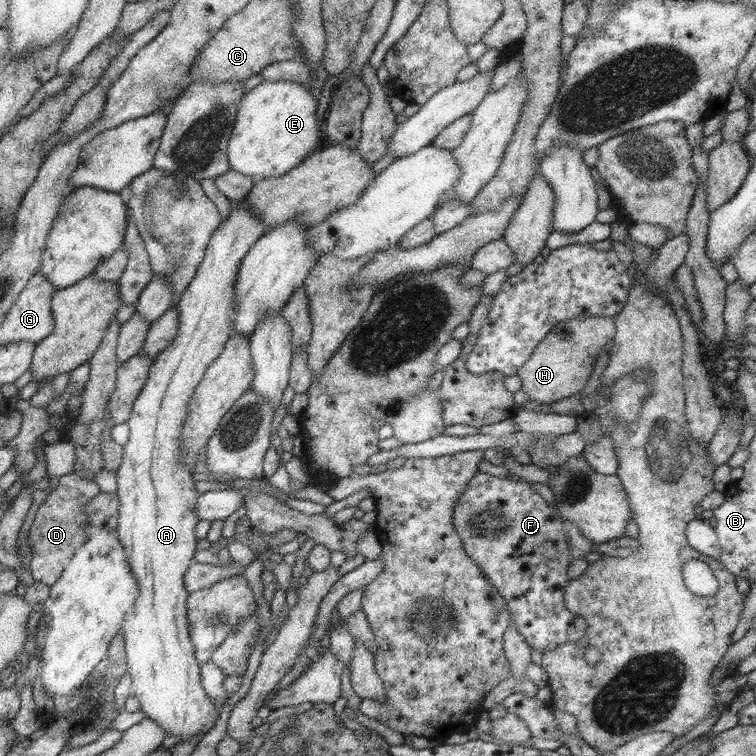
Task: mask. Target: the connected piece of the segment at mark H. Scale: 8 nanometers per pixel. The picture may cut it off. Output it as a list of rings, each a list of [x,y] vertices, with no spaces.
[[[579,316],[555,324],[550,332],[535,345],[533,353],[521,368],[517,376],[521,381],[521,390],[533,402],[562,401],[575,393],[587,383],[593,371],[593,364],[601,348],[607,348],[615,333],[614,317]]]

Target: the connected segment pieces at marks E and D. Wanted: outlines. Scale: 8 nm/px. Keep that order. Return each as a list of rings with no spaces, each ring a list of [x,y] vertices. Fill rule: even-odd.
[[[283,80],[261,82],[243,93],[227,143],[229,168],[255,181],[281,176],[297,166],[317,146],[317,100],[302,84]]]
[[[72,473],[53,479],[53,487],[47,492],[44,502],[39,505],[28,532],[28,542],[32,548],[29,560],[29,572],[33,580],[51,586],[62,573],[64,566],[75,550],[87,539],[83,534],[83,505],[99,493],[99,487],[94,481],[86,481],[84,478]]]

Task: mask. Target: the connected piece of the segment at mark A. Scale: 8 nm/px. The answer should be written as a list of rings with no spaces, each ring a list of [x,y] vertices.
[[[244,198],[241,201],[230,201],[230,203],[232,208],[227,220],[222,222],[213,234],[211,234],[211,238],[209,238],[209,242],[205,248],[204,258],[199,264],[198,270],[193,274],[193,278],[191,278],[191,282],[189,282],[185,290],[183,290],[183,294],[179,296],[179,302],[176,304],[177,312],[179,312],[178,334],[169,345],[161,350],[161,352],[158,352],[156,358],[151,363],[151,367],[149,367],[147,379],[145,379],[143,387],[140,388],[137,398],[133,401],[131,414],[129,414],[129,418],[127,419],[128,441],[122,446],[123,458],[121,458],[121,463],[116,470],[117,486],[115,495],[117,495],[117,501],[119,501],[119,508],[117,526],[114,532],[117,534],[121,546],[123,546],[123,552],[125,552],[125,556],[127,556],[127,564],[129,564],[131,574],[133,574],[133,578],[135,578],[137,582],[137,598],[131,610],[125,613],[123,628],[120,632],[121,636],[124,638],[122,647],[126,654],[126,674],[131,678],[133,686],[132,696],[138,701],[138,710],[145,718],[157,722],[156,724],[159,725],[168,736],[173,736],[177,740],[177,743],[195,738],[197,734],[199,734],[199,736],[205,735],[216,724],[215,722],[217,722],[219,714],[219,707],[207,694],[205,694],[200,684],[200,665],[196,662],[194,657],[194,648],[190,641],[186,618],[186,598],[190,592],[187,592],[187,589],[184,587],[183,575],[185,575],[187,567],[193,562],[193,554],[196,551],[195,544],[197,539],[194,536],[194,530],[195,524],[197,524],[199,518],[197,518],[197,514],[195,514],[195,499],[197,499],[199,493],[197,493],[194,488],[194,481],[192,480],[193,474],[189,473],[186,467],[180,462],[181,450],[179,450],[179,447],[181,447],[181,429],[183,429],[183,423],[185,423],[185,419],[187,419],[187,403],[189,403],[189,399],[193,396],[193,391],[195,391],[197,383],[202,379],[205,369],[211,365],[211,362],[213,362],[215,358],[217,358],[217,355],[219,355],[219,352],[223,349],[223,345],[225,345],[225,341],[233,334],[230,320],[232,320],[232,314],[235,313],[235,302],[233,302],[233,283],[235,283],[235,275],[237,275],[237,270],[239,269],[243,256],[247,255],[249,248],[251,248],[254,242],[264,233],[260,219],[257,219],[248,209],[244,208]]]

